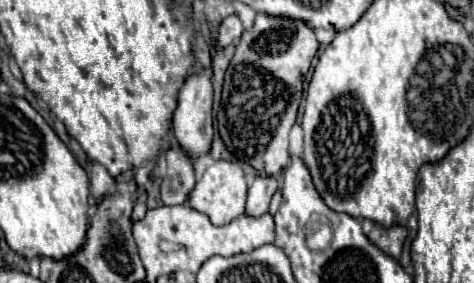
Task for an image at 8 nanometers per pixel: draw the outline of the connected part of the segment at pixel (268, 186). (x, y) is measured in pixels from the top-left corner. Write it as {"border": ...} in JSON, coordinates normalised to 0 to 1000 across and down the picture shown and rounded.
{"border":[[[542,618],[521,689],[521,760],[555,760],[568,746],[568,710],[589,668],[589,647],[576,618]]]}

